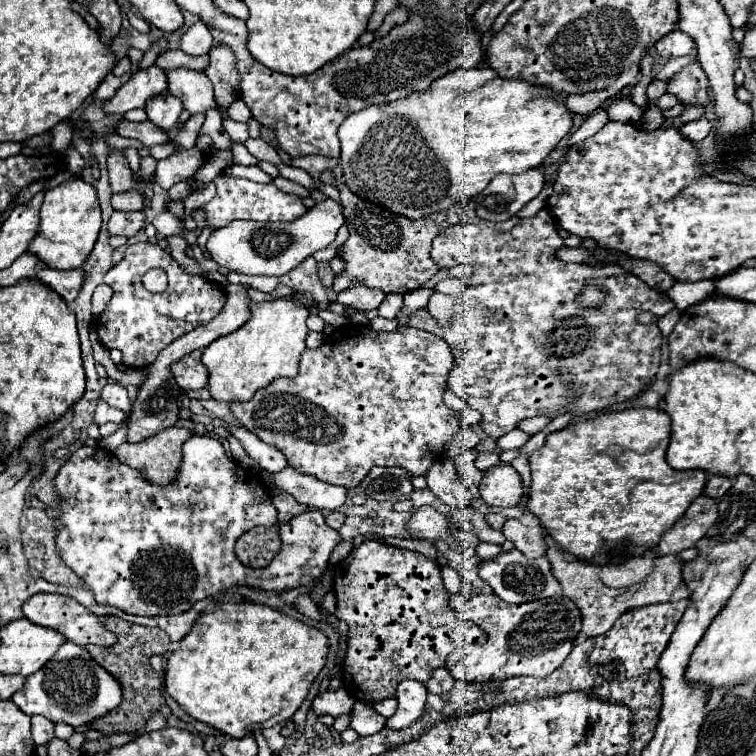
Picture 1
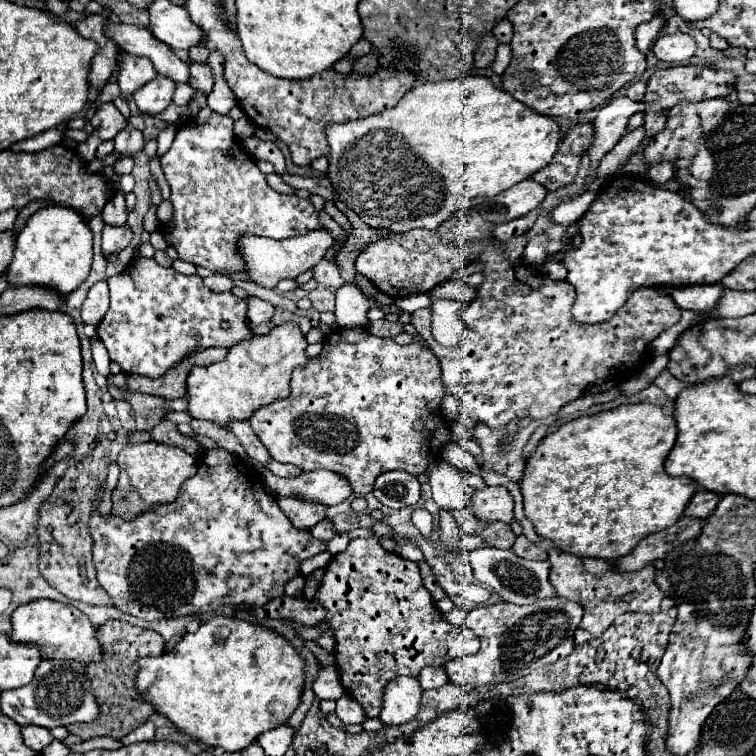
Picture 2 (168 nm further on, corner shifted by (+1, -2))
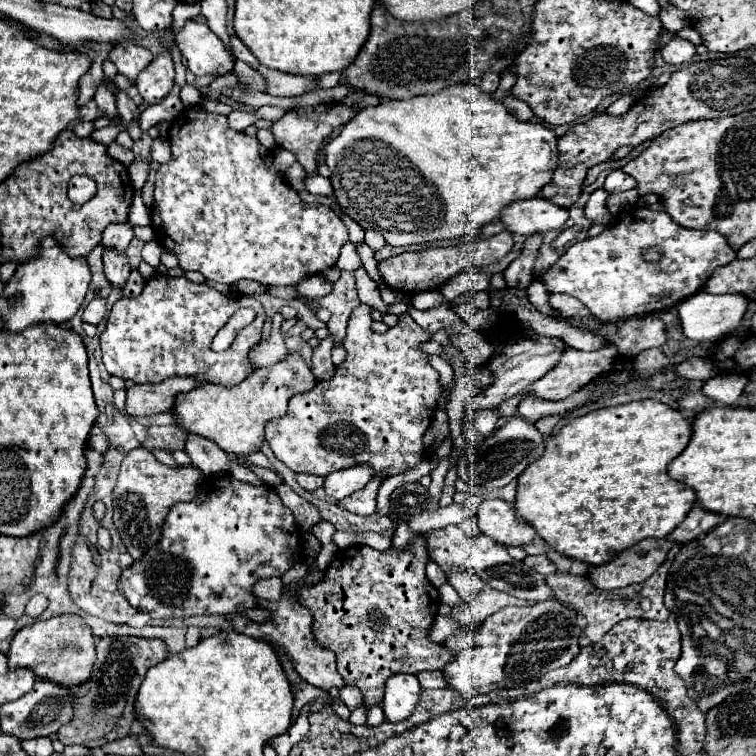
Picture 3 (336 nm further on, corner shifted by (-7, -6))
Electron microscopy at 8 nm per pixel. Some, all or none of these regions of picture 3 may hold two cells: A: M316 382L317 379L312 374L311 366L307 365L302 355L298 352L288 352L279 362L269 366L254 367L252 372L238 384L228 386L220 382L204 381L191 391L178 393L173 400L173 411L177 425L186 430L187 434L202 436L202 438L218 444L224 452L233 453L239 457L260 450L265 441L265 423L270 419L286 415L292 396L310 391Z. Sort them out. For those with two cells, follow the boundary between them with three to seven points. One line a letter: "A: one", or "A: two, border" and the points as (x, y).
A: one

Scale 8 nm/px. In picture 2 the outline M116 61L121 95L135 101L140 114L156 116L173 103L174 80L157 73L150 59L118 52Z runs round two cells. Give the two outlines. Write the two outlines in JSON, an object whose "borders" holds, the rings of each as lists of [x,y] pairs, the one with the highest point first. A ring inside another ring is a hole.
{"borders":[[[[118,52],[116,56],[118,80],[121,95],[131,99],[134,91],[149,83],[157,72],[150,59],[131,53]]],[[[157,73],[149,83],[143,85],[131,96],[140,114],[156,116],[166,111],[172,102],[175,82],[171,77]]]]}

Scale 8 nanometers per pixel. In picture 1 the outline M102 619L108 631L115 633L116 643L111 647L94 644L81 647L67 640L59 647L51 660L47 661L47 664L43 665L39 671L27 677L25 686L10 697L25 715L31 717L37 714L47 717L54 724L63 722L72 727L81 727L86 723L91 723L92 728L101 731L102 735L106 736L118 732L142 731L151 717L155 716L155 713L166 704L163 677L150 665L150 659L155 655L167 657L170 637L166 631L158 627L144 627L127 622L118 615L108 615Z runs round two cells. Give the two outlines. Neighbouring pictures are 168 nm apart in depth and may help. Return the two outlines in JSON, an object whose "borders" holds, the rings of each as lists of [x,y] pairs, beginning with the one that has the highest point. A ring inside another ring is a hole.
{"borders":[[[[108,615],[102,619],[108,631],[115,633],[116,643],[111,647],[89,644],[84,649],[89,651],[91,657],[94,657],[95,661],[103,666],[103,669],[110,671],[121,682],[124,694],[121,705],[100,719],[93,720],[92,728],[101,731],[103,736],[118,732],[138,733],[166,704],[163,677],[151,667],[150,659],[155,655],[167,657],[170,637],[166,631],[158,627],[144,627],[127,622],[118,615]]],[[[67,640],[39,671],[27,677],[25,686],[10,699],[28,717],[35,714],[49,721],[81,727],[115,710],[123,701],[123,685],[110,671],[103,669],[89,651]]]]}

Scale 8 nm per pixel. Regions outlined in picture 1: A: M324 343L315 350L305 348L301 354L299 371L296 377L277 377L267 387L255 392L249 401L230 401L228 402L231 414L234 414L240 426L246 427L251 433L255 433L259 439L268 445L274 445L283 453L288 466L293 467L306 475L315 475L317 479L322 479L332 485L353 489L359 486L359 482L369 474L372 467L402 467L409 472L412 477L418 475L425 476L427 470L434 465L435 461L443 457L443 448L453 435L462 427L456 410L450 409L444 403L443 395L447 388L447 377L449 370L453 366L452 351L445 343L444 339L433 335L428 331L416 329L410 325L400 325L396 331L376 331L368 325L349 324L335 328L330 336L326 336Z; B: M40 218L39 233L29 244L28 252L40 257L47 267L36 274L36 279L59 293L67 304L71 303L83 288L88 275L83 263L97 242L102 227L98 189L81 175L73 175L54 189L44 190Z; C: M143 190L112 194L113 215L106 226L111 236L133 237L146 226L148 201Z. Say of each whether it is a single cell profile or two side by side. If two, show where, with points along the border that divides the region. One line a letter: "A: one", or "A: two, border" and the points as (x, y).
A: one
B: two, border (47, 266), (62, 269), (82, 266)
C: two, border (145, 209), (129, 210), (114, 210)

